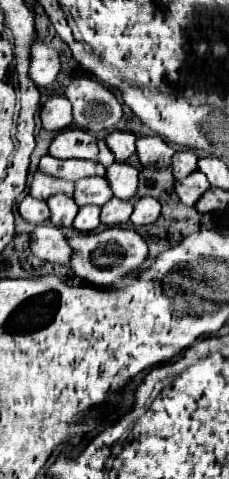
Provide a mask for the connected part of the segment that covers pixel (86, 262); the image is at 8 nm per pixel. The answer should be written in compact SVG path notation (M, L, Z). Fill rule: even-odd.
M111 227L99 233L87 233L87 235L73 237L69 239L69 243L73 247L73 257L71 257L73 273L93 285L107 285L107 283L113 283L113 281L119 281L131 275L145 263L149 255L145 237L139 235L135 229Z

